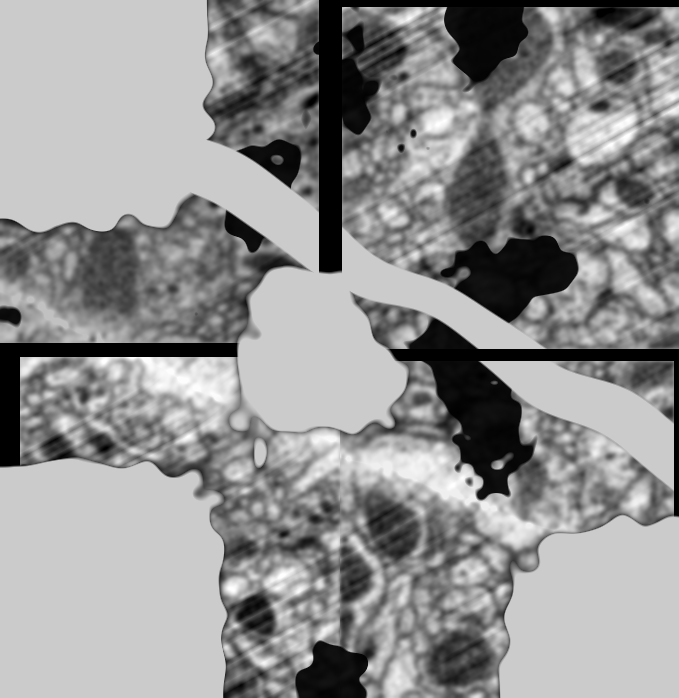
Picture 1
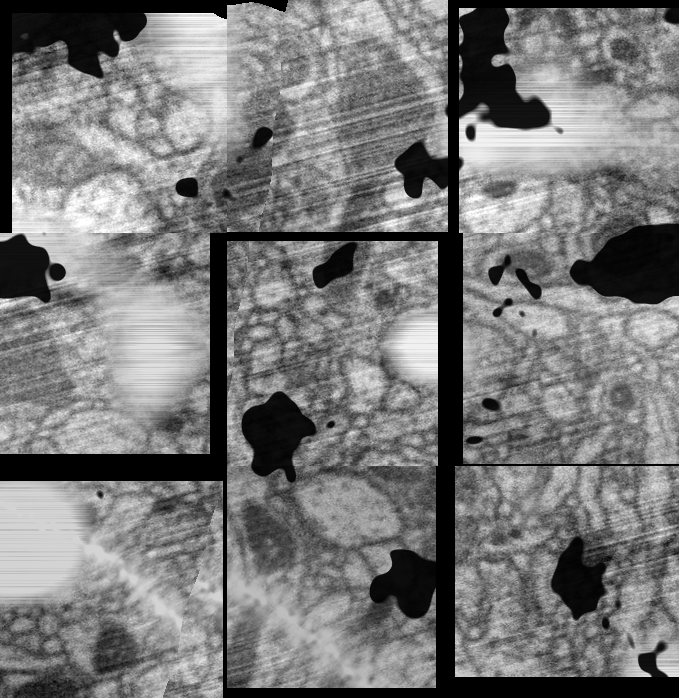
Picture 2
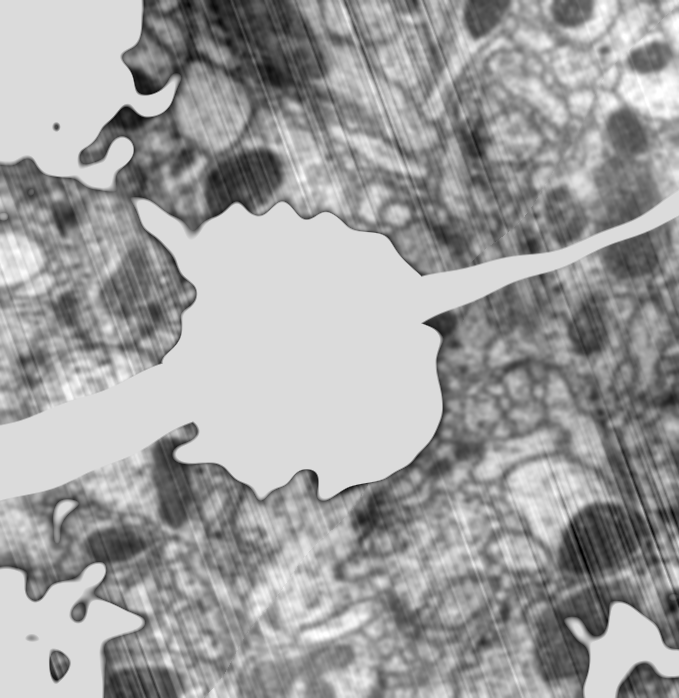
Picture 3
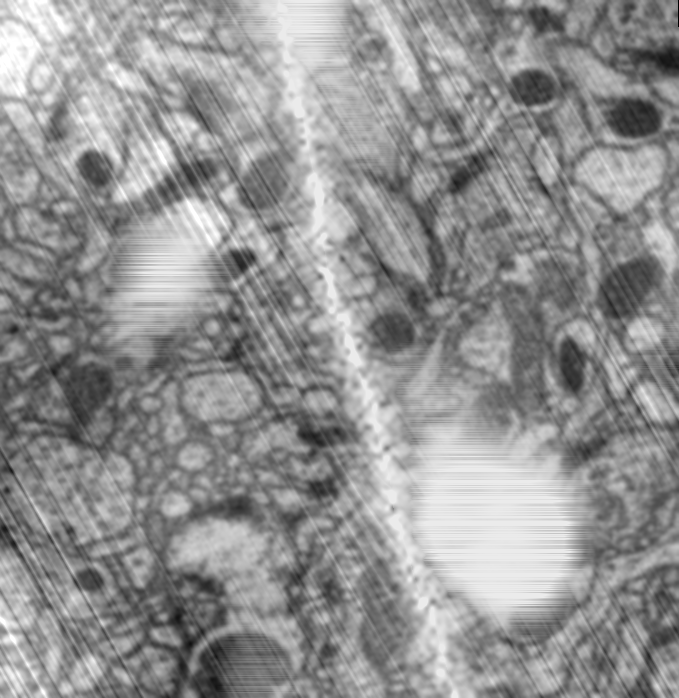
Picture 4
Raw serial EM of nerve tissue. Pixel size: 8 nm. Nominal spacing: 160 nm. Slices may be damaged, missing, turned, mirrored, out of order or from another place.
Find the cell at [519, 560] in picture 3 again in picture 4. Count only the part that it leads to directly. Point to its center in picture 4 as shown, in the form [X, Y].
[453, 619]

